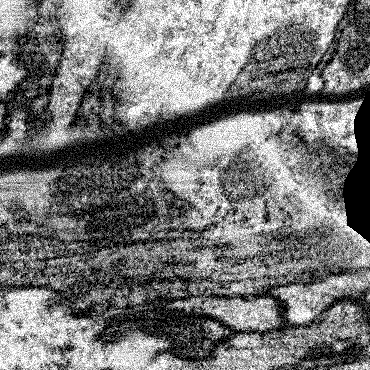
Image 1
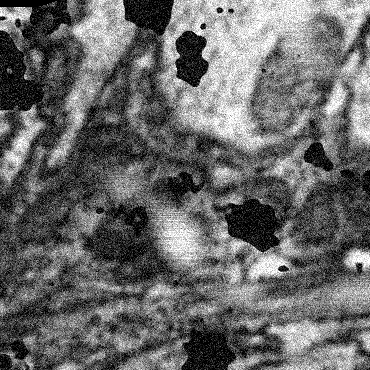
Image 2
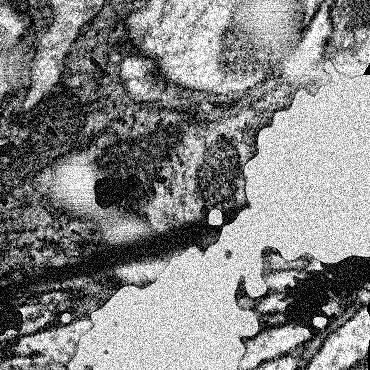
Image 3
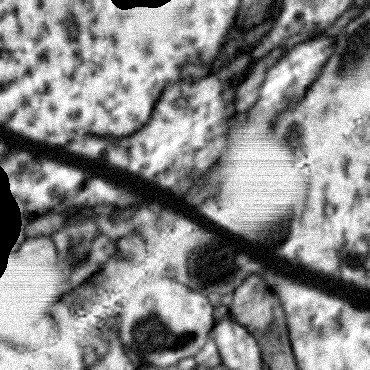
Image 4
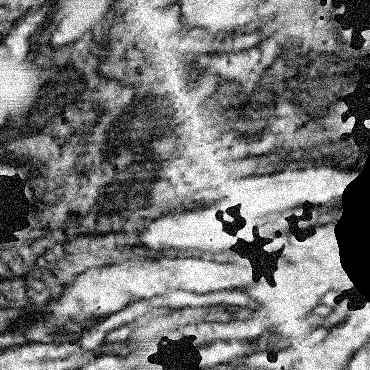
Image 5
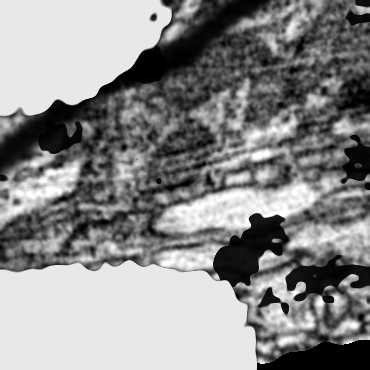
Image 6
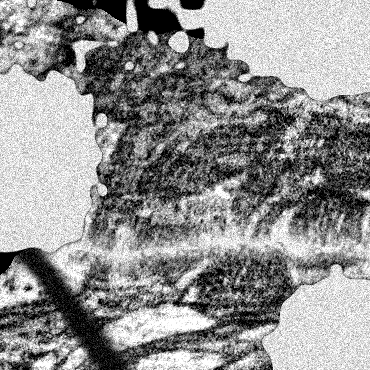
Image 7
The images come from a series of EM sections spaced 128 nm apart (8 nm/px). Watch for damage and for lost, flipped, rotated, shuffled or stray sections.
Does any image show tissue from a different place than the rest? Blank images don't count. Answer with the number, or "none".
4

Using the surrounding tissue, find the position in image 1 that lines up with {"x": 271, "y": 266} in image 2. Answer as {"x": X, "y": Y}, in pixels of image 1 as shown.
{"x": 252, "y": 224}

